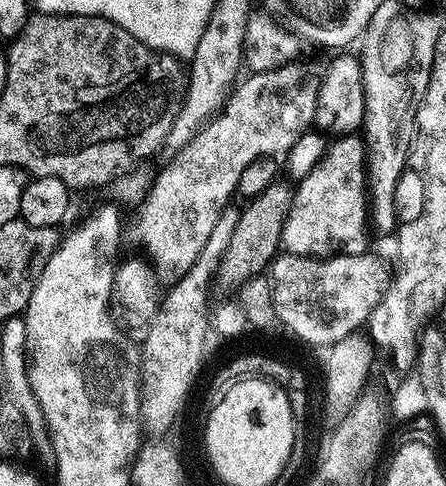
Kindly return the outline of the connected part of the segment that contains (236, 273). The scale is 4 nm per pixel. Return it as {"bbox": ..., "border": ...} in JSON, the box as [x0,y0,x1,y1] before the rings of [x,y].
{"bbox":[215,183,293,289],"border":[[[274,183],[252,198],[244,206],[239,215],[239,223],[235,223],[235,231],[227,249],[221,256],[215,274],[215,281],[225,289],[244,286],[253,277],[262,276],[272,266],[273,258],[278,256],[282,248],[281,232],[287,211],[293,202],[293,189],[290,186]]]}

